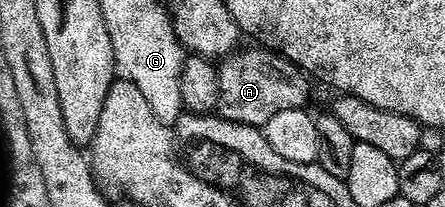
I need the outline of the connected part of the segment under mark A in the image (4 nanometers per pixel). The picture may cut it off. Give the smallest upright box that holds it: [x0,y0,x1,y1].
[216,46,311,128]

